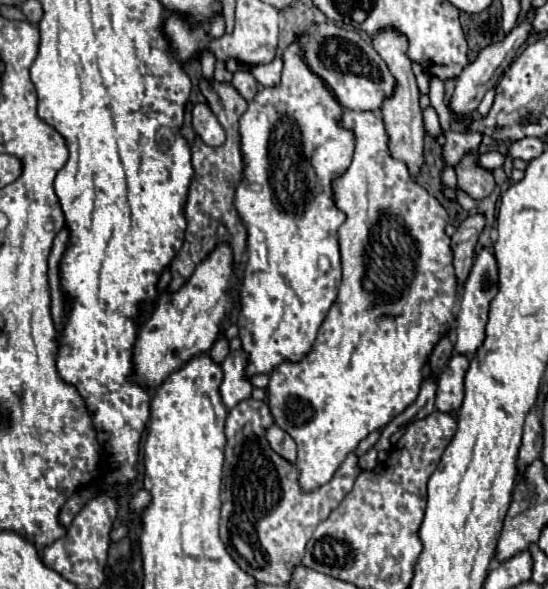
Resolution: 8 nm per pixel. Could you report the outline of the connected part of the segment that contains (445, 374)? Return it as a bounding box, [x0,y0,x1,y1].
[435,353,469,413]

